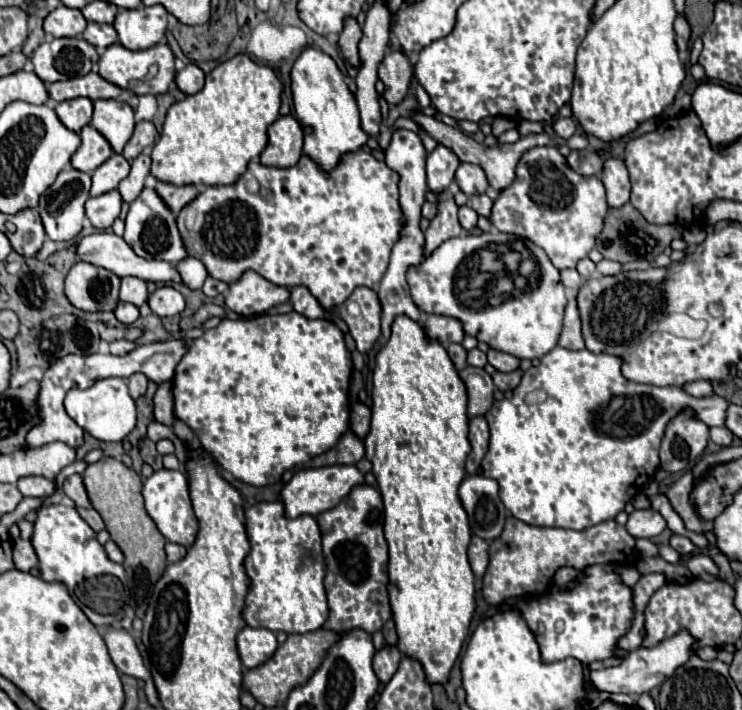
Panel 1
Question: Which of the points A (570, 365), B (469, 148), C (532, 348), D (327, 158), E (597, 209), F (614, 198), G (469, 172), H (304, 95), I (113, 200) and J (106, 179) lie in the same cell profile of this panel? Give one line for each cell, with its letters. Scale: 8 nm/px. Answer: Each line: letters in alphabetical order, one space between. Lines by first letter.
A
B
C
D H
E
F
G
I
J

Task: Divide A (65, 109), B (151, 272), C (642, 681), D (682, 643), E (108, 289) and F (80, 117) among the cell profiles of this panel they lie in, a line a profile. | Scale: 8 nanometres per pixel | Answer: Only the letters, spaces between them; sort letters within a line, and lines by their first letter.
A F
B
C D
E

